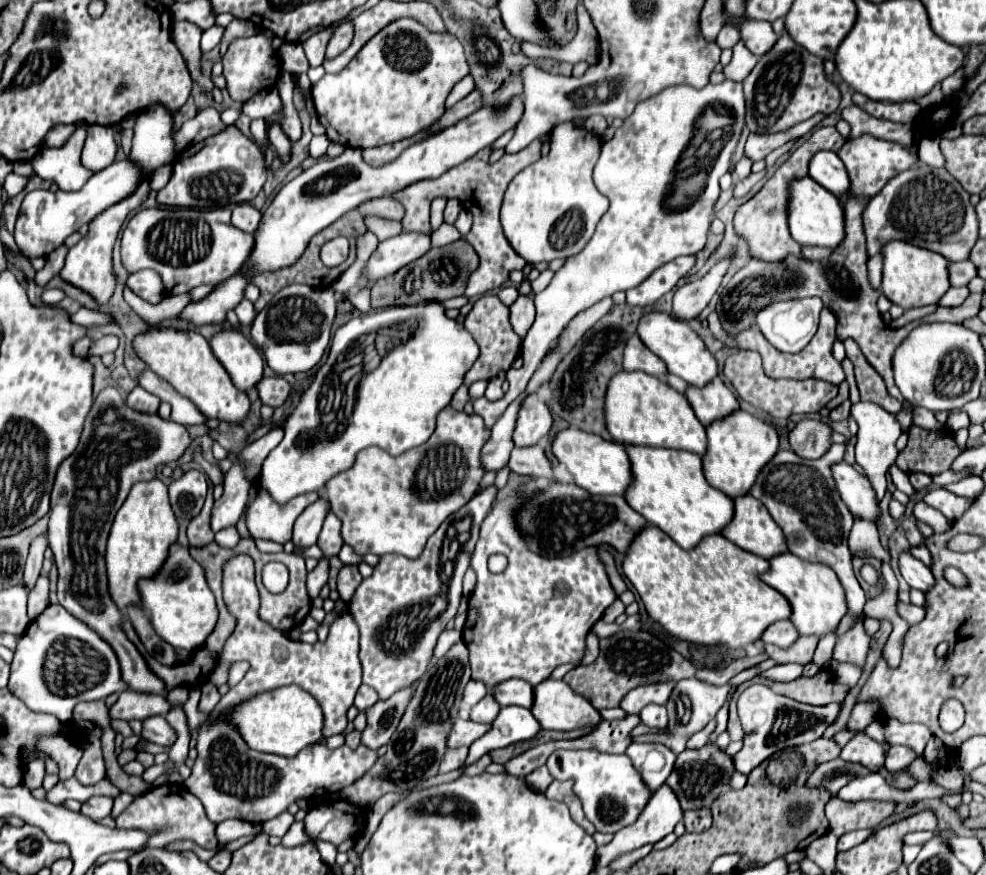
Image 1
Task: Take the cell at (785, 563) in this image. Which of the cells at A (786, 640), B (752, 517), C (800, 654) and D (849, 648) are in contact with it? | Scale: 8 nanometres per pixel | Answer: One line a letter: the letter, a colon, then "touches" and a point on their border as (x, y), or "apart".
A: touches (795, 627)
B: touches (778, 555)
C: touches (816, 645)
D: touches (834, 647)

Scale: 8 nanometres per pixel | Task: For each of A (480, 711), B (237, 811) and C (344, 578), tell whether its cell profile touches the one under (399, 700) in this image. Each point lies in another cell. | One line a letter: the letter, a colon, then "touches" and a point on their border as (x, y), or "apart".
A: apart
B: touches (368, 747)
C: apart

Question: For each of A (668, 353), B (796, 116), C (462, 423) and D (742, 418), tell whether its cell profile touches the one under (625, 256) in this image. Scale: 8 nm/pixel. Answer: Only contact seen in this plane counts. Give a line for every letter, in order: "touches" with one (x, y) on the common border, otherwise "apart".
A: apart
B: touches (744, 102)
C: touches (483, 420)
D: apart

